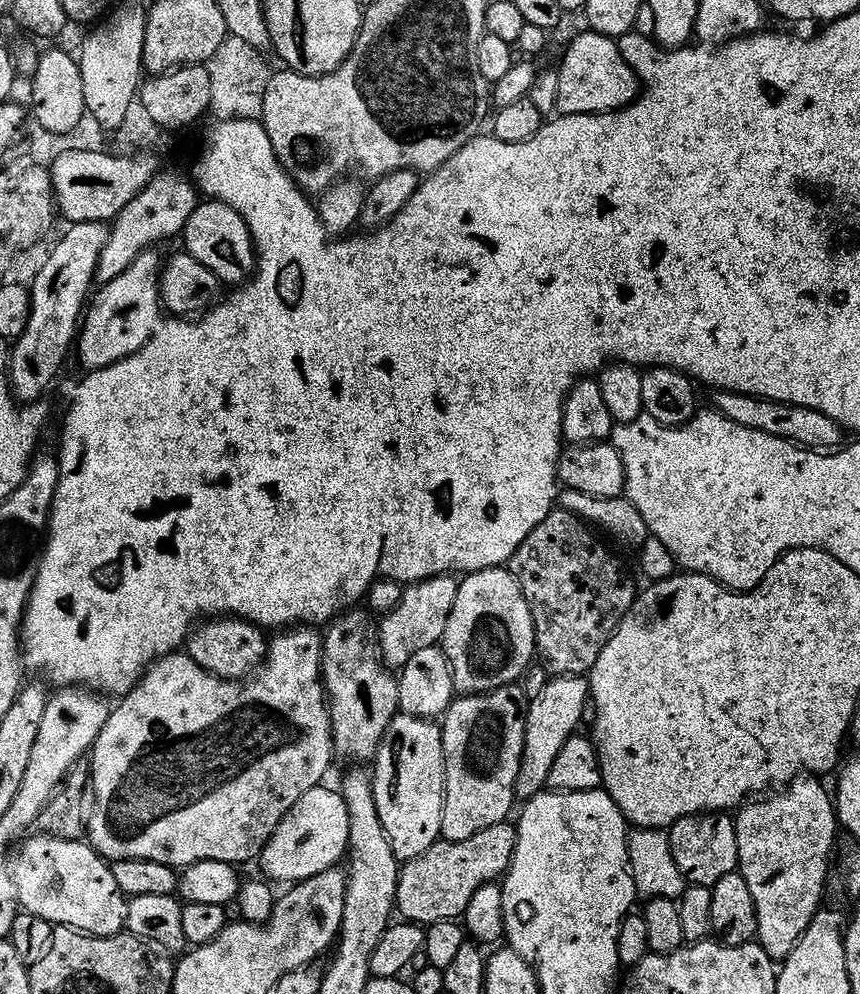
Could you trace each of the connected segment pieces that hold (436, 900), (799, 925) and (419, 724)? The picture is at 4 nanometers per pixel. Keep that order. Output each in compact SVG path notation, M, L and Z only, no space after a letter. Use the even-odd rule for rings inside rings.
M511 823L495 824L492 828L474 834L468 840L455 842L436 842L423 849L417 860L412 860L403 865L398 882L396 895L396 912L407 923L417 926L431 926L444 921L459 921L471 905L474 894L485 884L499 881L507 873L511 863L512 854L516 850L516 828Z
M802 772L795 776L788 792L773 800L746 805L735 821L740 859L738 871L746 878L750 894L754 894L758 943L773 961L780 962L792 955L816 912L822 908L820 895L824 888L826 890L826 877L830 872L828 847L838 829L836 809L829 791L827 794L819 780Z
M397 714L392 717L392 725L386 730L378 749L381 768L375 769L374 787L379 799L384 803L380 813L382 822L392 830L402 827L403 824L408 828L417 824L420 827L421 845L424 846L431 845L437 839L437 829L442 824L443 783L446 774L445 759L441 755L443 751L444 733L441 725L435 719L409 714ZM412 784L420 784L420 788L412 788ZM392 803L409 804L412 808L399 812ZM419 804L420 809L416 809Z

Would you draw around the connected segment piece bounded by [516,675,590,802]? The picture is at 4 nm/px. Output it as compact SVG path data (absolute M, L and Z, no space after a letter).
M557 675L550 680L552 681L540 692L536 709L534 704L530 712L528 739L524 745L524 765L520 767L516 783L516 798L520 802L533 800L537 794L545 791L547 784L544 783L553 775L563 747L578 732L584 707L589 707L590 704L590 684L583 675Z

